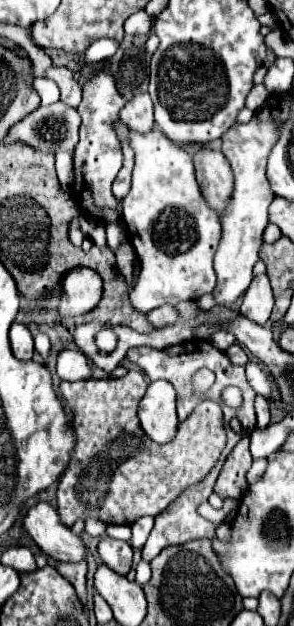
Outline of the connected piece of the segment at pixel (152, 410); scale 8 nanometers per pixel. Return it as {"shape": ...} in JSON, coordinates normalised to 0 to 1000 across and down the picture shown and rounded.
{"shape":[[[534,607],[514,610],[500,629],[473,642],[473,671],[493,693],[534,709],[568,709],[602,693],[602,658],[595,658],[595,620]]]}

